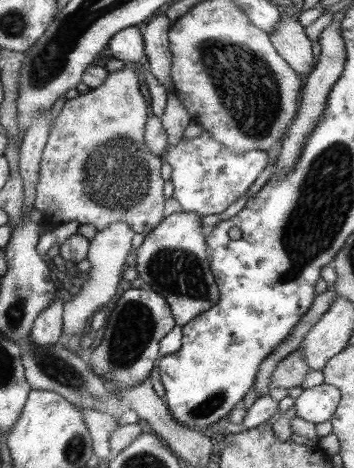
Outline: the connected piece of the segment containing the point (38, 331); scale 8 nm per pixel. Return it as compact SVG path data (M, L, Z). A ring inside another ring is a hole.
M56 298L47 309L40 312L28 335L31 337L33 346L47 348L59 344L63 340L63 310L63 302Z

